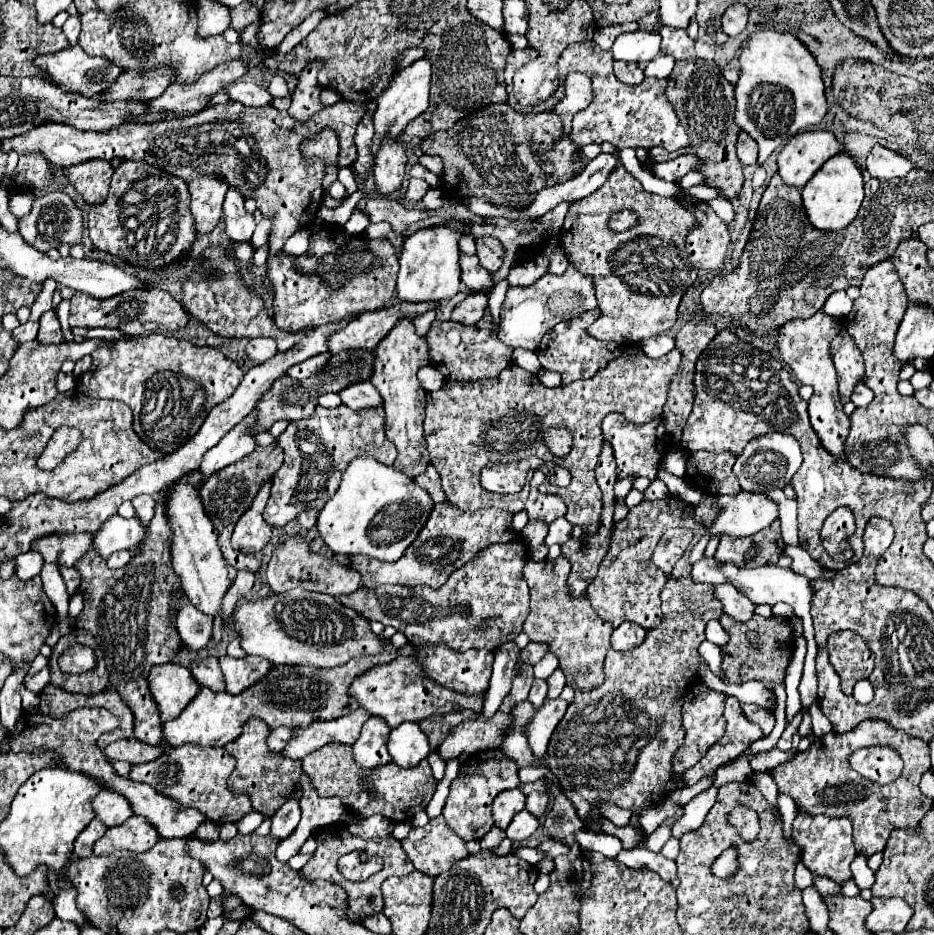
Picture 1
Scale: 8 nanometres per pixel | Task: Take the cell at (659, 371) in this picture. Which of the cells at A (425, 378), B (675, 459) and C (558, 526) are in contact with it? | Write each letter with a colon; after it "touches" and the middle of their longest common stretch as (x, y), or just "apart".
A: touches (438, 388)
B: apart
C: touches (568, 521)

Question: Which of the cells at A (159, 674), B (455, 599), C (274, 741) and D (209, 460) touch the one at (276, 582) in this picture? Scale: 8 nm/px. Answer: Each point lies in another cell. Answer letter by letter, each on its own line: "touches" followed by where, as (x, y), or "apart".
A: apart
B: touches (350, 592)
C: apart
D: apart

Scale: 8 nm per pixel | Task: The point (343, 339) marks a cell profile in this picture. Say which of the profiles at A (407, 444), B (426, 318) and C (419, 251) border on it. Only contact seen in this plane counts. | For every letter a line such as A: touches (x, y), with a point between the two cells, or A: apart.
A: touches (391, 329)
B: touches (423, 312)
C: touches (420, 301)

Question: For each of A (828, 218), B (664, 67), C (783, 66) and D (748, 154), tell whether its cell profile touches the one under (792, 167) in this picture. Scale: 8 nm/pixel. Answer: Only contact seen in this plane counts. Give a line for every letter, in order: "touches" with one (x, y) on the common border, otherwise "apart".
A: touches (821, 166)
B: apart
C: touches (797, 132)
D: apart

